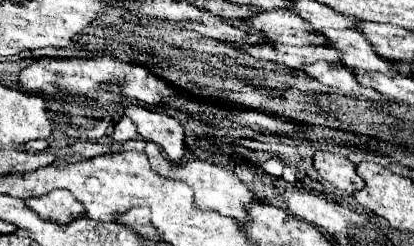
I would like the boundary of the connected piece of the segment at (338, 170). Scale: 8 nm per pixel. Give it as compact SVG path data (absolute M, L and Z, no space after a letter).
M316 151L314 153L314 169L326 181L330 181L336 189L346 191L348 195L352 195L354 191L362 189L365 185L365 182L356 175L354 163L348 161L344 155Z

